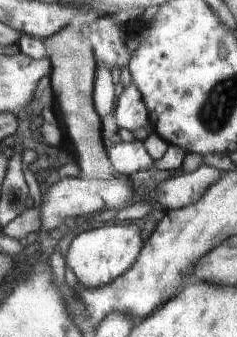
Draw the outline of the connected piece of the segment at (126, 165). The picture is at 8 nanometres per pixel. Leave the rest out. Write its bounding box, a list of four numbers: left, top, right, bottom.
[107,141,152,176]

